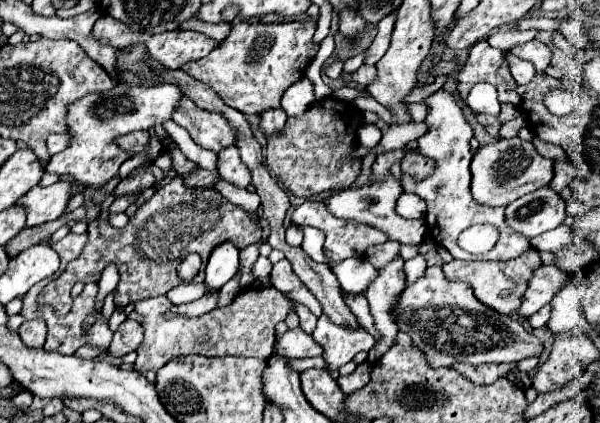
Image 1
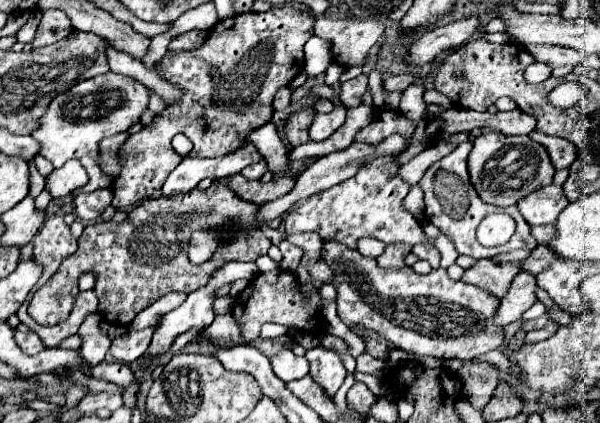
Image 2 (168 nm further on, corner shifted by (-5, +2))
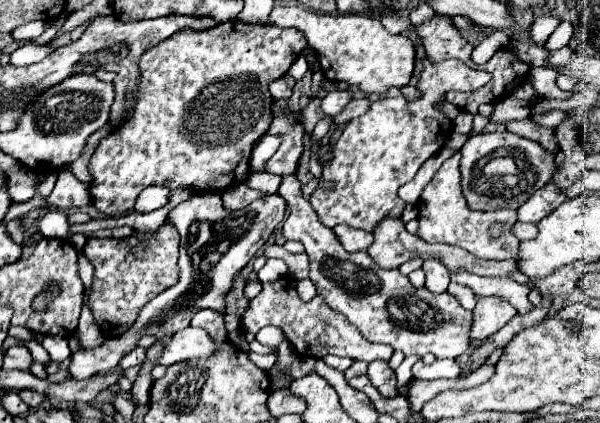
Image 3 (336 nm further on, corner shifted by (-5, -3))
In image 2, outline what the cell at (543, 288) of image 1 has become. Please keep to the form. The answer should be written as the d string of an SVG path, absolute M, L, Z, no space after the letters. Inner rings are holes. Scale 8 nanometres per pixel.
M523 271L519 273L513 283L509 293L501 299L495 323L501 327L507 327L513 321L519 321L523 317L523 313L537 301L537 283L535 283L535 275Z

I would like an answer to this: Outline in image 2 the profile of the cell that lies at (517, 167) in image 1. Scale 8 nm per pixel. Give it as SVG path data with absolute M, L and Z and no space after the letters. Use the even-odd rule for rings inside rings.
M483 133L475 139L473 151L469 155L469 175L479 197L497 207L515 205L525 195L553 181L555 167L543 145L531 141L527 135L503 135L503 133Z

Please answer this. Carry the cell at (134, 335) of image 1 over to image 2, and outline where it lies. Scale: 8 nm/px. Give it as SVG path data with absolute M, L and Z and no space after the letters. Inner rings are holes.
M147 327L143 331L129 331L125 335L119 335L113 339L109 353L119 363L133 363L147 351L153 333L155 333L155 327Z

